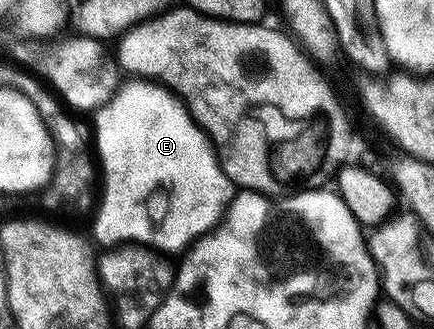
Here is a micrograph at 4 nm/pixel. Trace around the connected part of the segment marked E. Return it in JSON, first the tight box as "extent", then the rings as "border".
{"extent":[93,79,237,255],"border":[[[151,79],[128,81],[131,81],[128,85],[120,84],[110,99],[93,113],[93,145],[101,162],[101,185],[103,181],[103,202],[95,217],[94,240],[99,240],[103,247],[134,243],[167,255],[178,254],[222,221],[237,189],[219,165],[215,147],[207,134],[196,125],[186,105],[170,89]]]}

